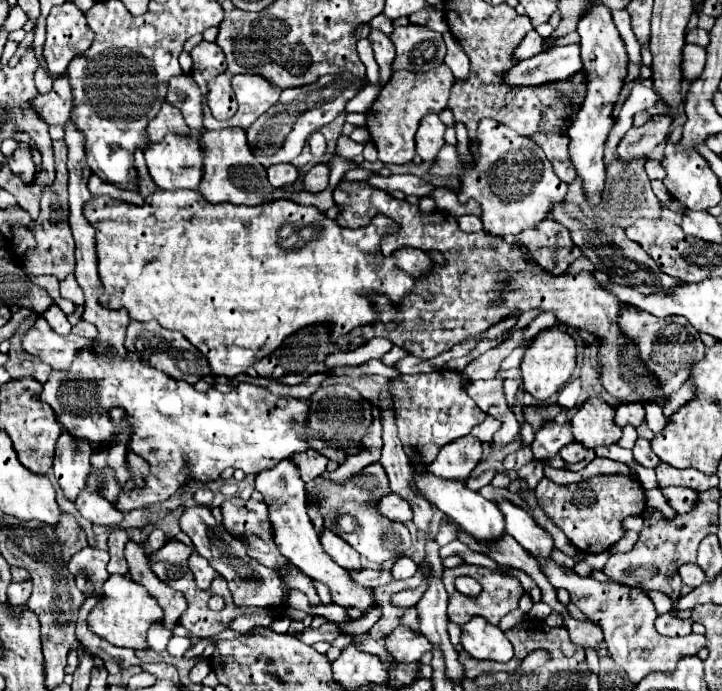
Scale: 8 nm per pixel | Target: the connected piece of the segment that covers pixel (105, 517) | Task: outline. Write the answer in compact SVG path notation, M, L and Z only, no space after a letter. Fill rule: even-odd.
M84 488L80 496L76 498L76 510L82 514L82 518L90 520L92 524L104 524L104 526L116 526L124 520L124 514L116 512L112 504L104 496L96 496L96 492Z

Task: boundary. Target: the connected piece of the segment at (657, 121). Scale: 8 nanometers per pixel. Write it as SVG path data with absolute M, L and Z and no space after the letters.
M656 114L650 122L640 128L630 128L622 142L618 144L618 154L624 162L630 162L632 156L646 156L654 146L666 140L668 128L674 118L670 114Z

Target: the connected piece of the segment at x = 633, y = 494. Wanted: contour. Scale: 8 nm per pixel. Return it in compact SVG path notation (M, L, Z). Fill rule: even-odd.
M604 476L604 480L608 484L606 488L592 488L590 480L560 486L548 478L542 478L534 490L540 508L556 522L556 526L562 528L562 532L572 540L572 544L586 554L610 550L612 544L616 544L624 534L622 520L626 516L638 516L646 508L642 484L638 486L638 482L628 476ZM596 492L600 492L600 496L596 496Z

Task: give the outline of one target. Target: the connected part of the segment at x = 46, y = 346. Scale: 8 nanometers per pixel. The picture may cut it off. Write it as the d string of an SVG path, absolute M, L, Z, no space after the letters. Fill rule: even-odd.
M38 316L34 326L22 336L22 348L32 354L38 356L44 364L52 366L54 370L60 368L68 368L68 364L72 364L76 352L84 346L90 344L92 340L82 338L82 336L60 336L52 330L52 326Z

